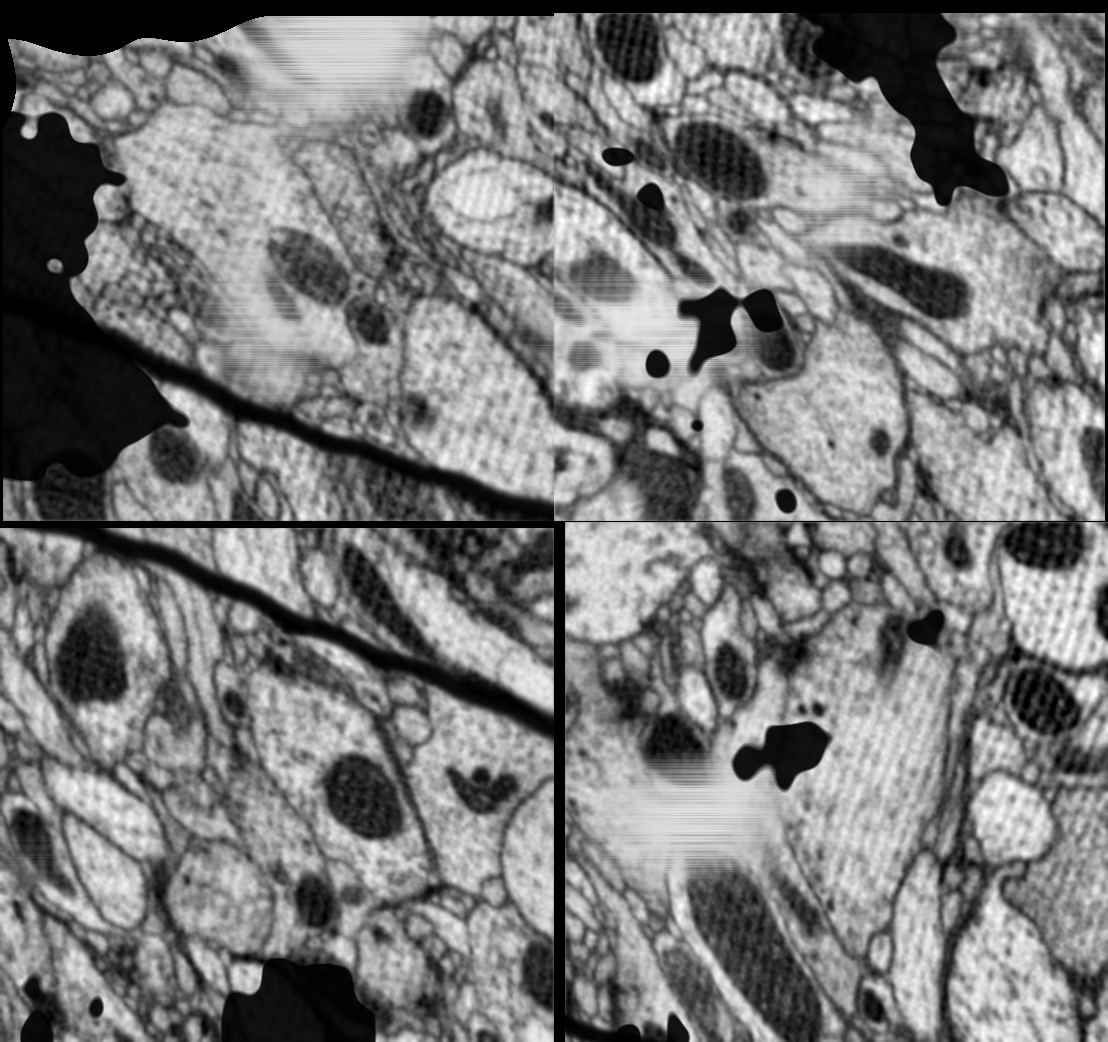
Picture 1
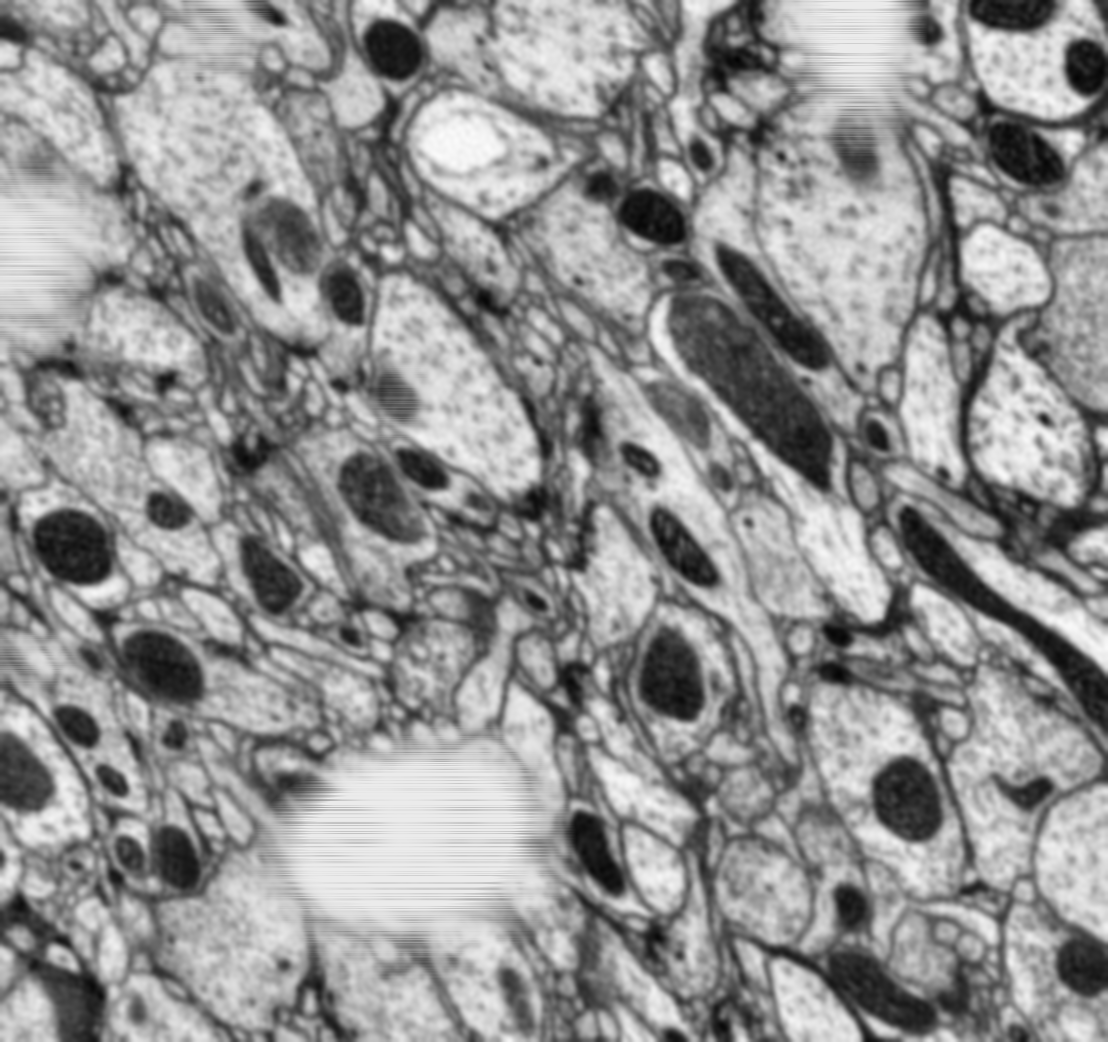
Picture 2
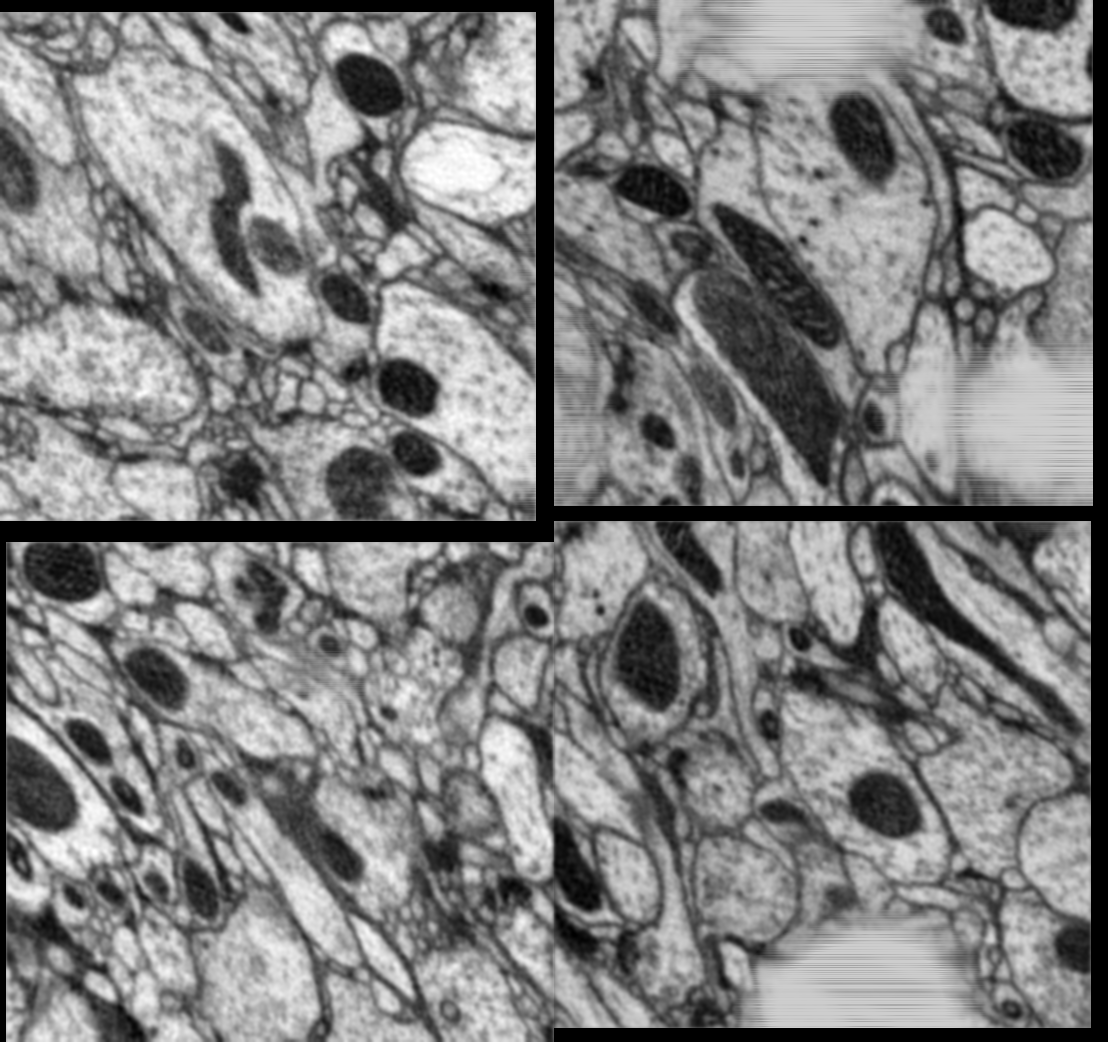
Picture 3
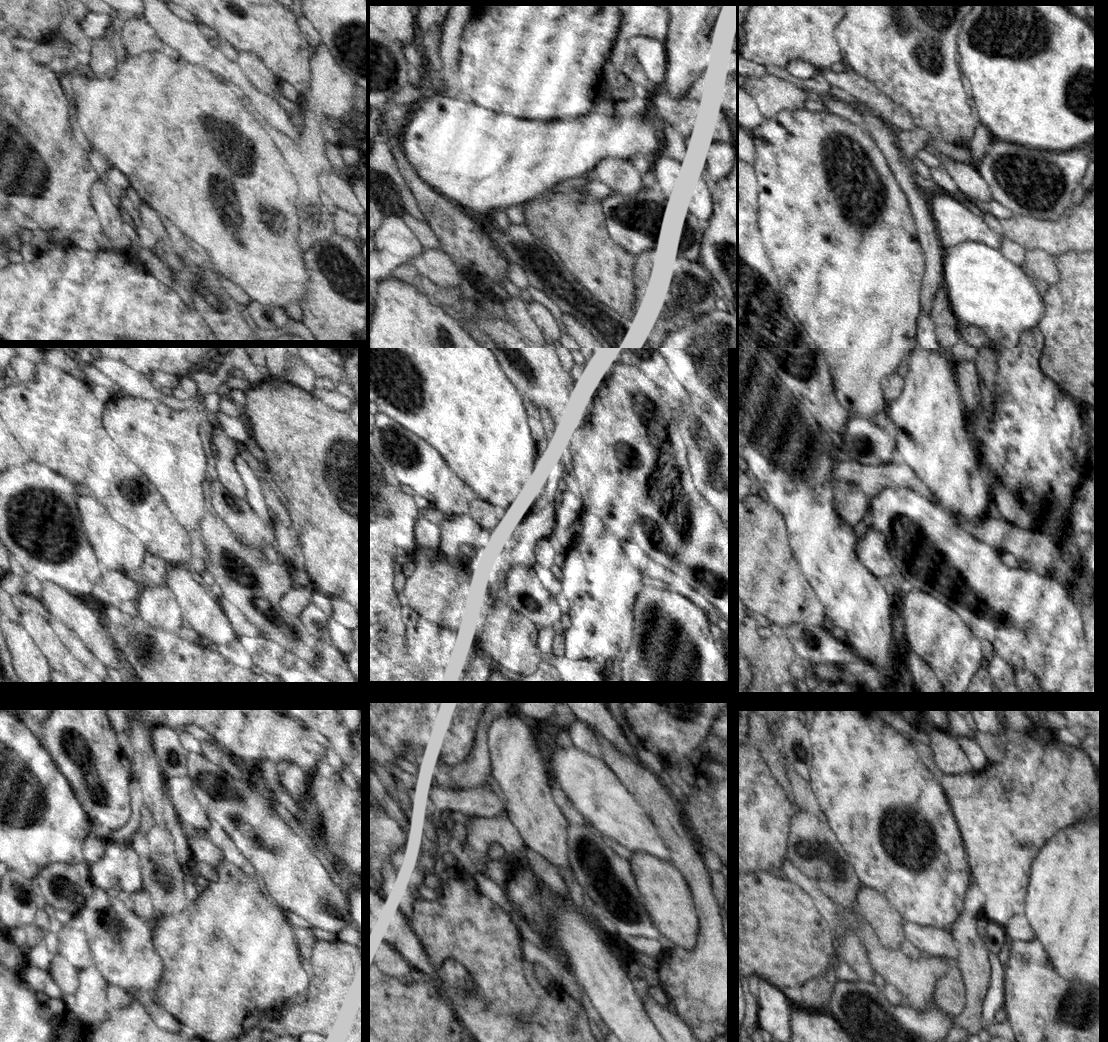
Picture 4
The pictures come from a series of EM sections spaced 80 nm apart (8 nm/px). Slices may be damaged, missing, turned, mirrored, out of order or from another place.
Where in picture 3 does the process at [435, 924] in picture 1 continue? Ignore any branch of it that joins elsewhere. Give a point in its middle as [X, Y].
[936, 896]

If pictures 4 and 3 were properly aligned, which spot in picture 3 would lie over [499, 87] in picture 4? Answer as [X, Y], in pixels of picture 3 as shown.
[496, 110]

